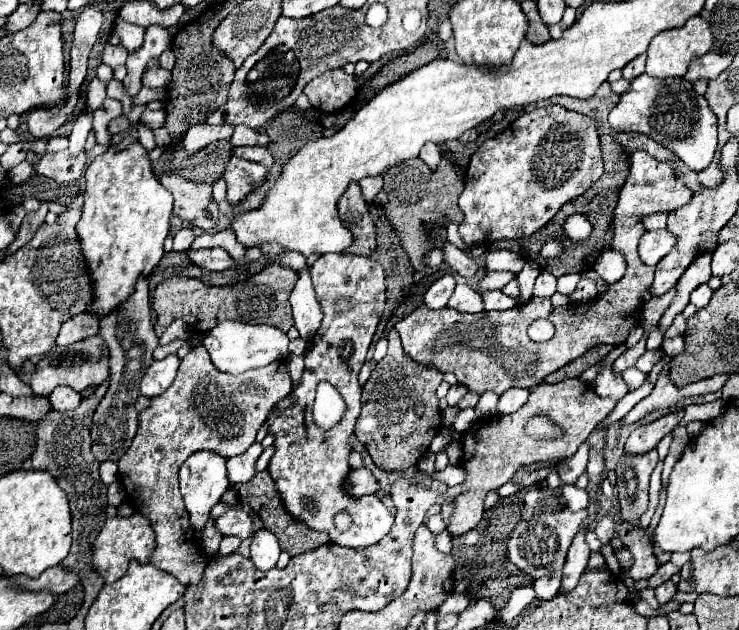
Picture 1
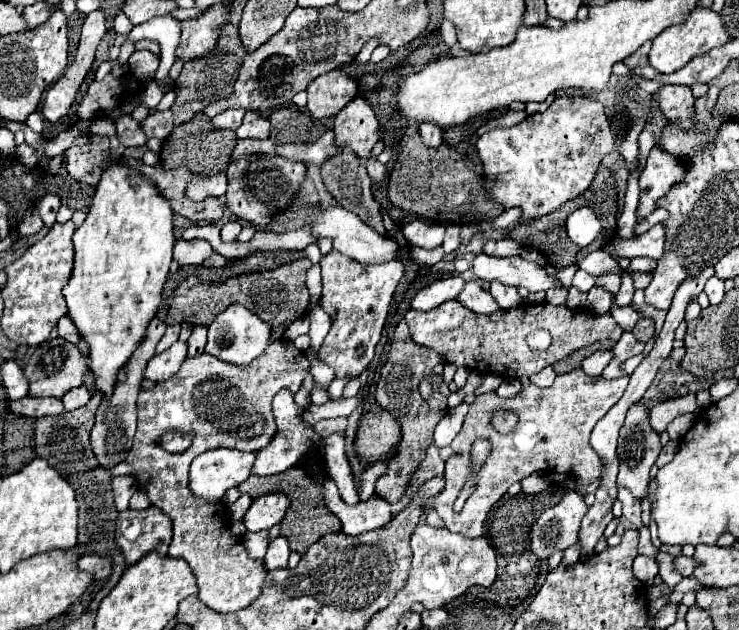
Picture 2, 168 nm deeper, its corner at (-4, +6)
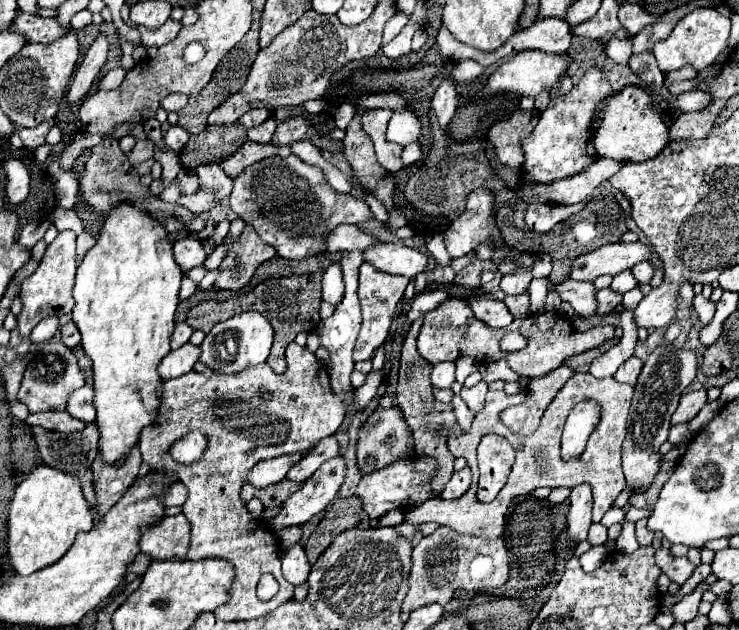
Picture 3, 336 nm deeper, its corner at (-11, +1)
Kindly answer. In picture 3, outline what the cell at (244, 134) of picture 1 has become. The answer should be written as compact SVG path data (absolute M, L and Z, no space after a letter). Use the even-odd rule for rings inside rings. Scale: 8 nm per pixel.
M268 117L258 127L248 129L248 139L254 141L254 143L270 143L270 139L274 135L274 129L276 129L276 119L274 117Z

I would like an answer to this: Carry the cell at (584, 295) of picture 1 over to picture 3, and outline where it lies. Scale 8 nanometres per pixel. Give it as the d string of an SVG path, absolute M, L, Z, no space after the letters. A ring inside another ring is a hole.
M634 287L632 291L626 291L626 293L622 295L622 305L624 305L626 309L634 309L640 301L642 301L642 293L640 293L638 287Z

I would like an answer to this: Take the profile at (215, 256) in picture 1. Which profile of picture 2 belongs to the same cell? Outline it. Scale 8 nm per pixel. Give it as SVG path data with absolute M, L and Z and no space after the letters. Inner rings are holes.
M179 238L175 242L173 260L179 266L199 266L211 254L213 254L213 248L209 246L209 242L203 242L203 240L191 240L191 242L187 242L187 240Z

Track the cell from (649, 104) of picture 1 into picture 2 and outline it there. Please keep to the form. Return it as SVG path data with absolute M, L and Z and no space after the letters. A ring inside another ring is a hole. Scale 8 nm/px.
M671 86L661 88L661 112L667 122L679 122L685 128L693 126L693 104L695 98L689 86Z

